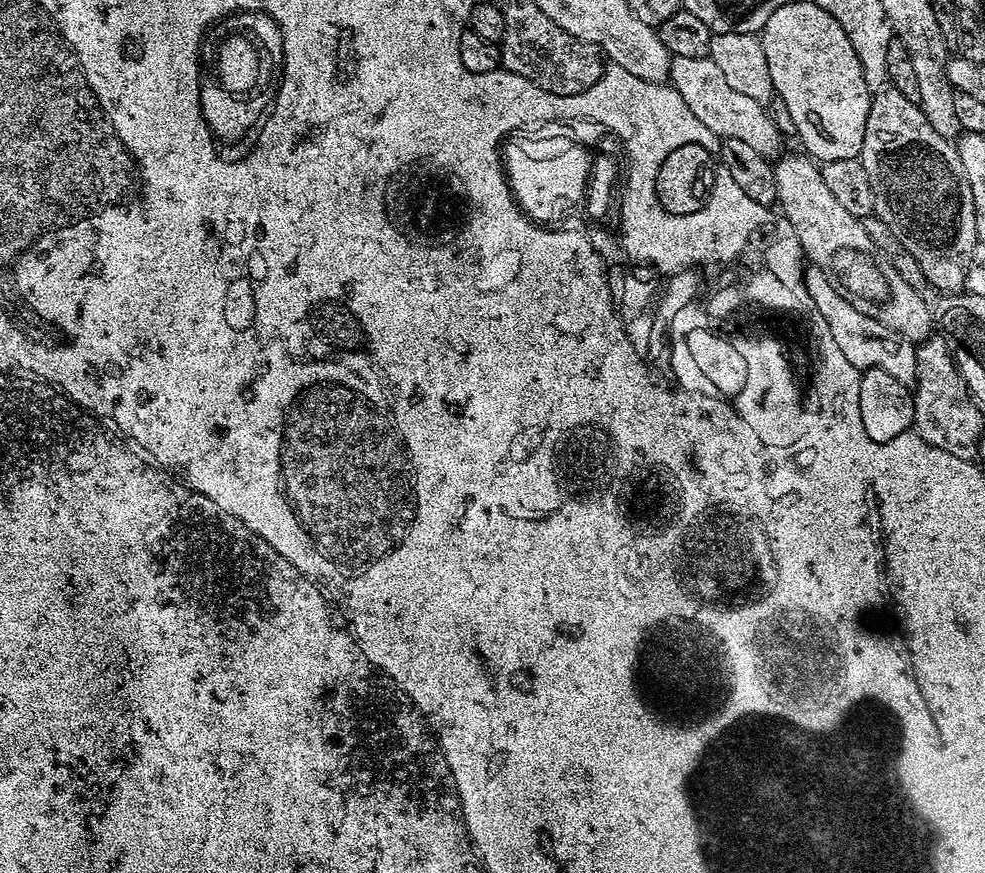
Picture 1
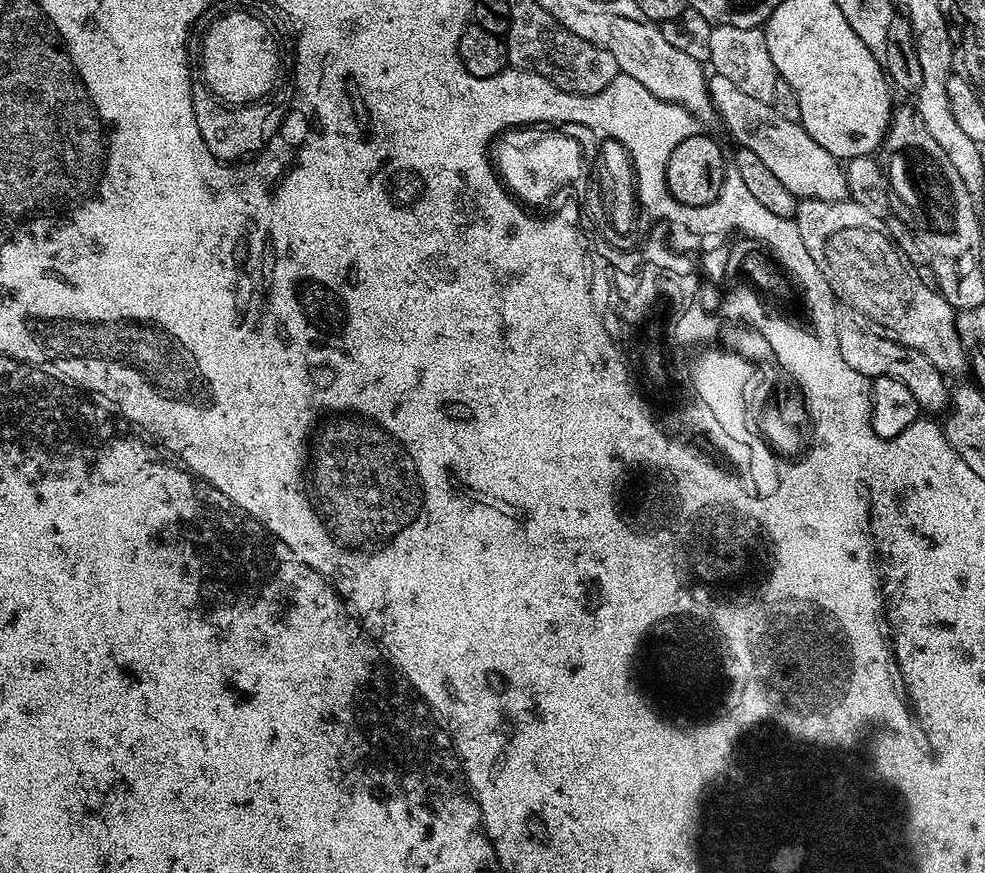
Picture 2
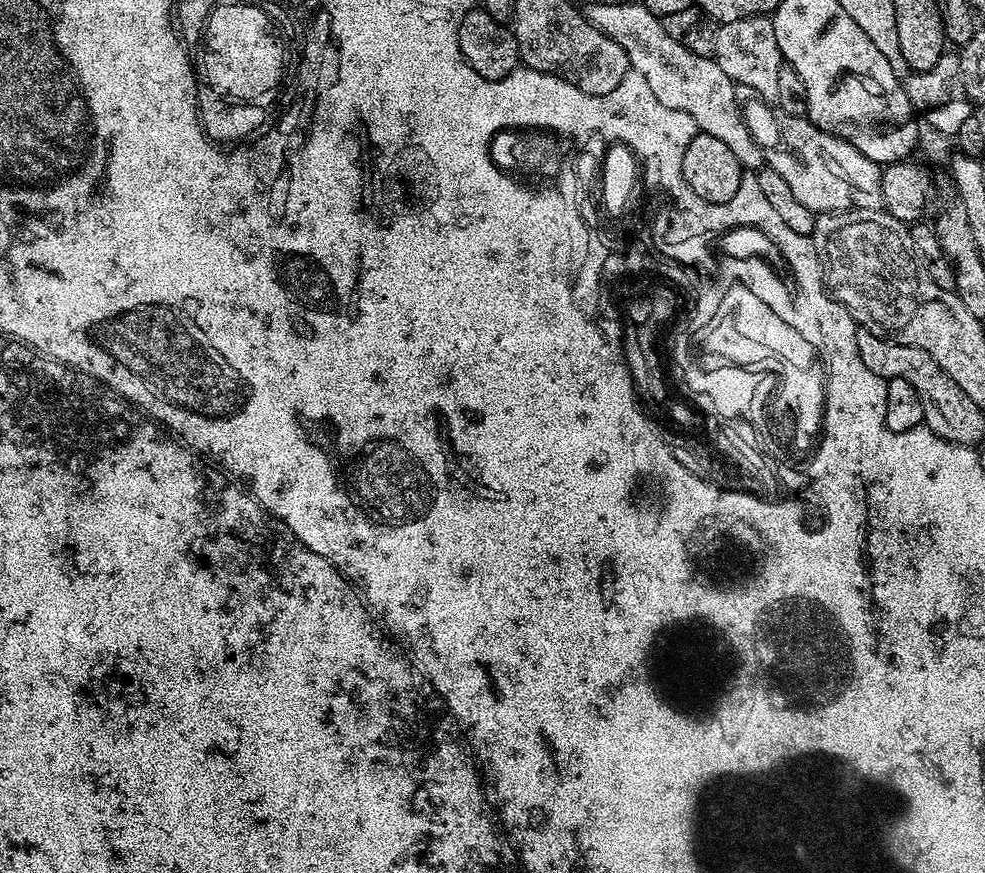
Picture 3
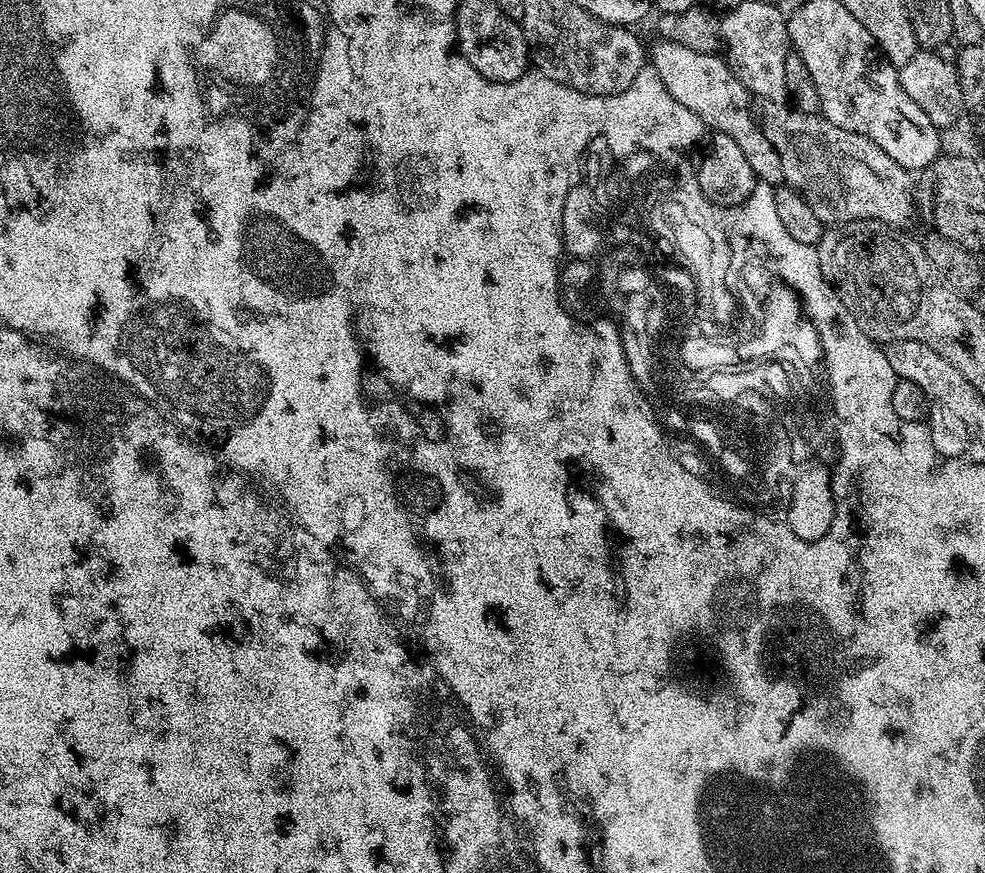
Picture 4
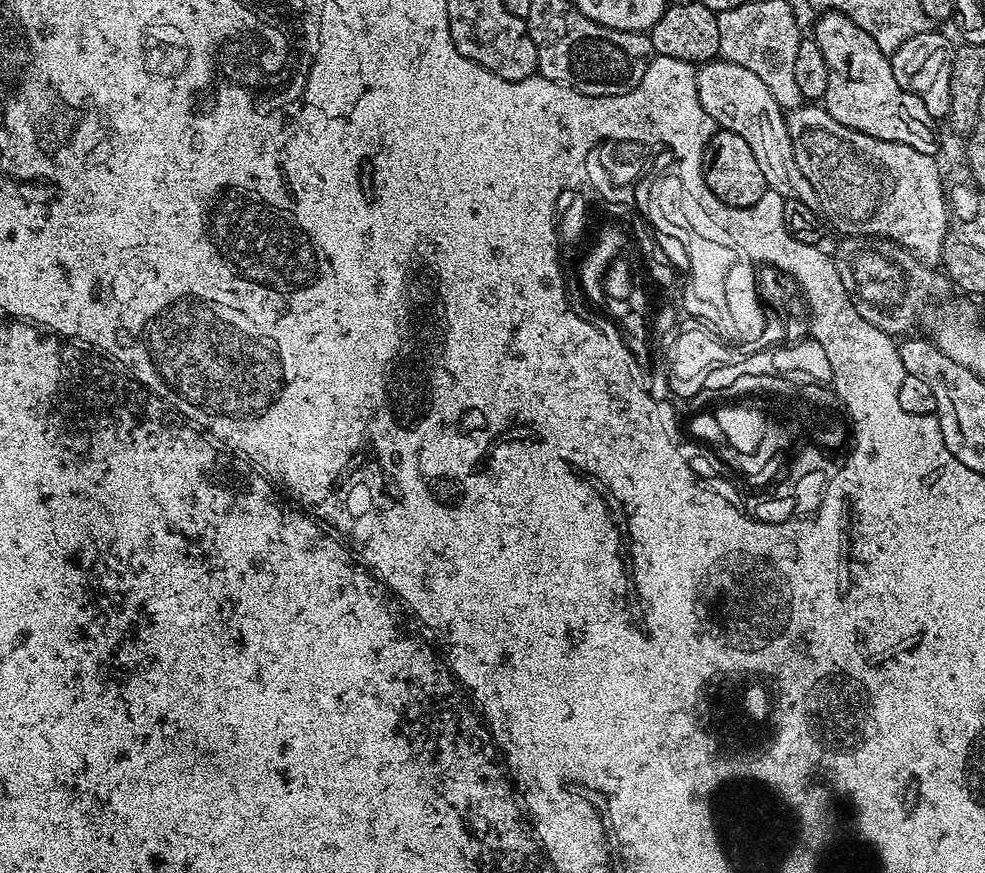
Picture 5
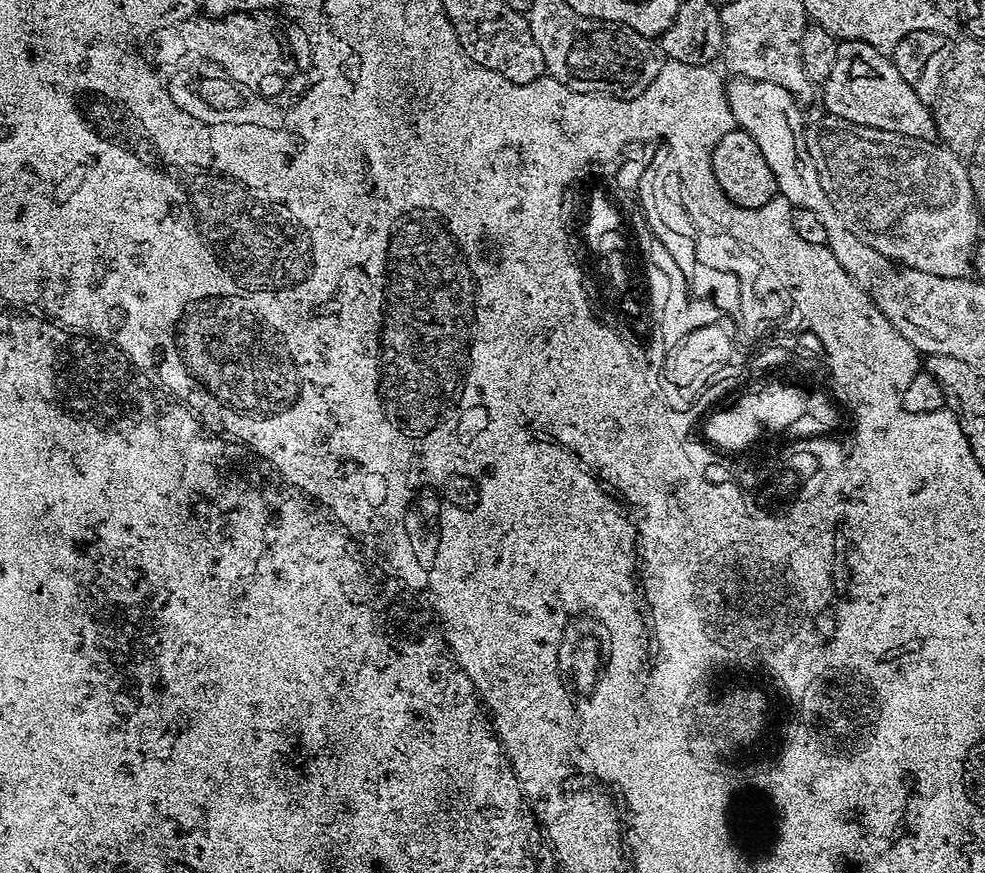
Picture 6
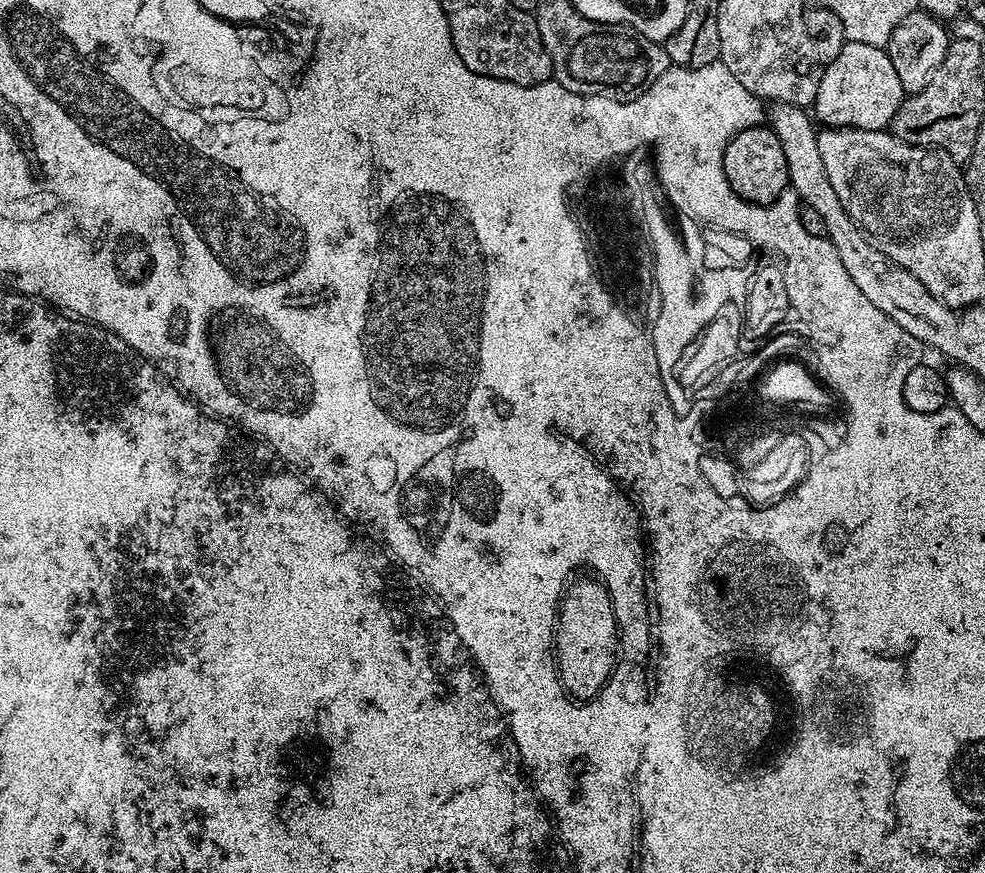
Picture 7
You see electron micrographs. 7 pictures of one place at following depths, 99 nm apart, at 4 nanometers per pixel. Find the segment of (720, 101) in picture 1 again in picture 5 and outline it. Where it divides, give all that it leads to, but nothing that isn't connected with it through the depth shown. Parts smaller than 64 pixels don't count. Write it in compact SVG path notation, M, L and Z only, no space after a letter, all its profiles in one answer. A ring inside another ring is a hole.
M801 106L791 109L787 113L786 119L790 142L794 146L794 162L798 162L798 170L802 170L802 174L806 174L806 182L810 182L810 186L814 188L819 211L831 227L833 224L844 236L863 234L865 236L880 236L884 240L895 240L897 244L913 252L917 260L922 261L922 263L929 266L936 266L941 263L944 254L944 242L950 236L950 205L946 195L946 183L944 184L943 178L940 177L940 168L936 165L938 162L936 156L927 156L905 144L886 142L882 138L874 138L870 134L850 130L850 126L842 126L842 122L834 122L834 118L830 118L828 109L823 106Z

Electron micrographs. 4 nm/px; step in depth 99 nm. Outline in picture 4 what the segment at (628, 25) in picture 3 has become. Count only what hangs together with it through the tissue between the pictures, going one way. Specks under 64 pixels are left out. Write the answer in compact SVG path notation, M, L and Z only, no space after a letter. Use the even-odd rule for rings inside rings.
M657 39L655 43L650 48L650 68L655 72L656 79L666 86L667 95L675 103L686 106L688 112L694 113L701 125L709 124L707 127L713 132L730 134L730 138L738 142L742 155L750 161L750 170L754 170L757 181L764 183L765 180L771 186L779 185L784 175L778 150L770 146L757 117L752 117L753 101L748 88L742 86L728 61L710 52L686 50L686 46L678 46L678 42Z

